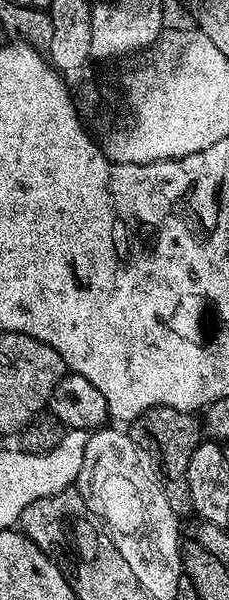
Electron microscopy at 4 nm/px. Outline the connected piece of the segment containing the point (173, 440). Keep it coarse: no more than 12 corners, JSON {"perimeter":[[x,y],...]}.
{"perimeter":[[151,407],[130,421],[175,515],[189,516],[200,419]]}

